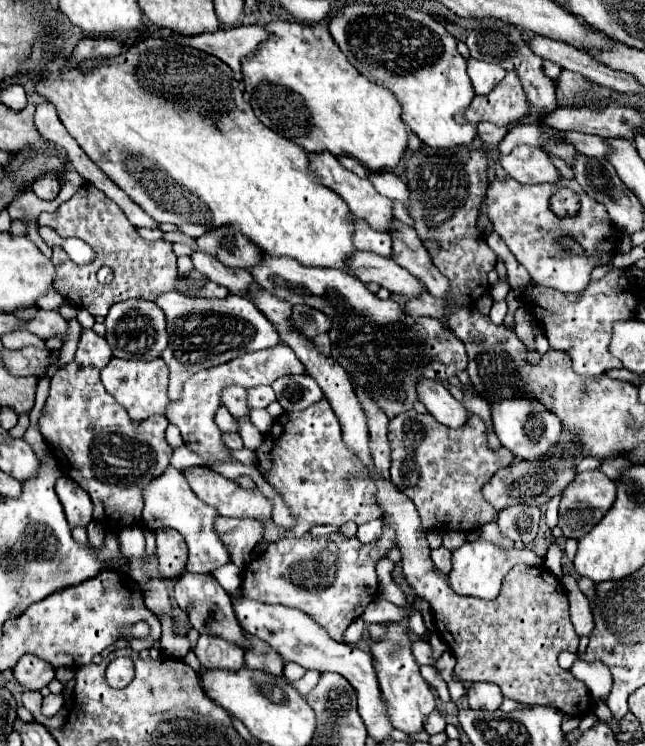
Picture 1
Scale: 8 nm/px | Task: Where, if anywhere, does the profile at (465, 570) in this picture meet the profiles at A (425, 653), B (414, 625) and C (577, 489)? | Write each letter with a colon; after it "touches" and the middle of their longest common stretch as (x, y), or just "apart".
A: apart
B: apart
C: apart

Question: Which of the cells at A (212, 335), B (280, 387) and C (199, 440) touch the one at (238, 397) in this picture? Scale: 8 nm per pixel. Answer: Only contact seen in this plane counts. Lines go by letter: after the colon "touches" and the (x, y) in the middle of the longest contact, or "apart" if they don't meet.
A: apart
B: apart
C: touches (225, 387)

